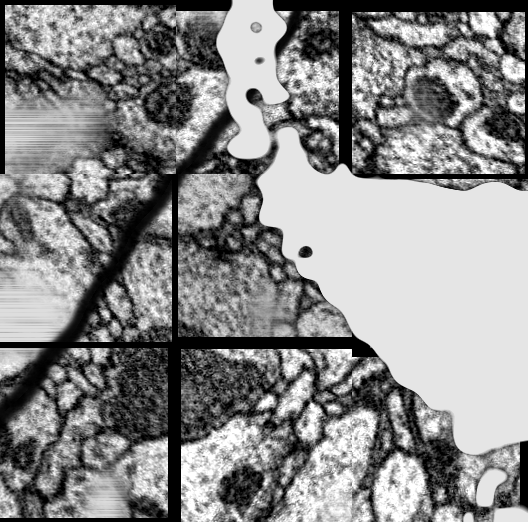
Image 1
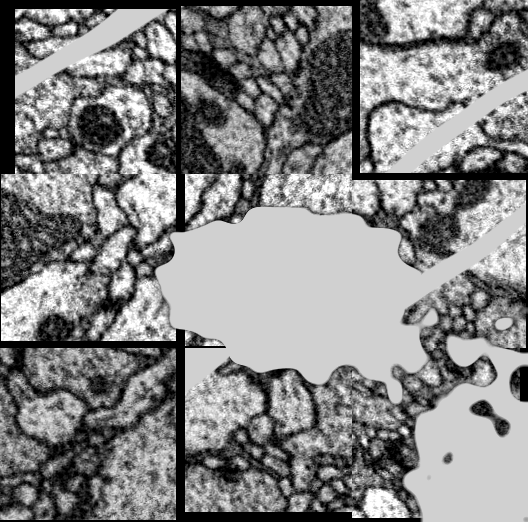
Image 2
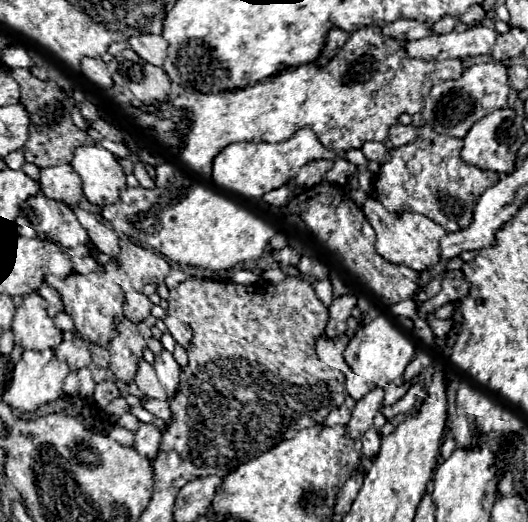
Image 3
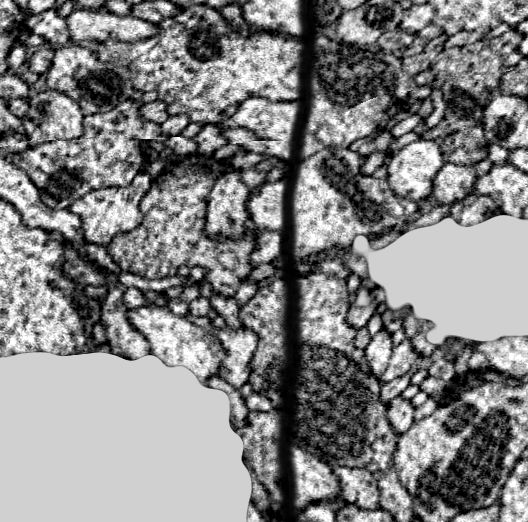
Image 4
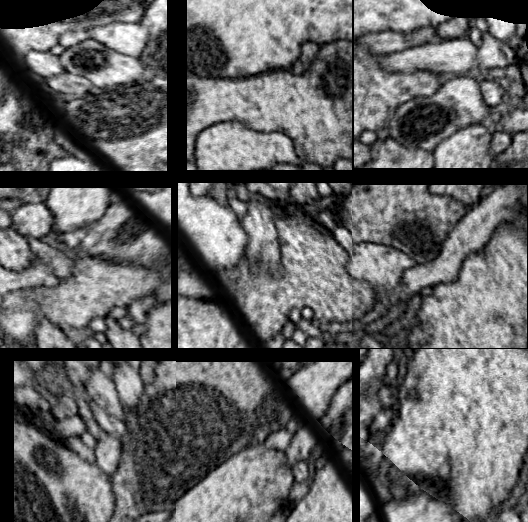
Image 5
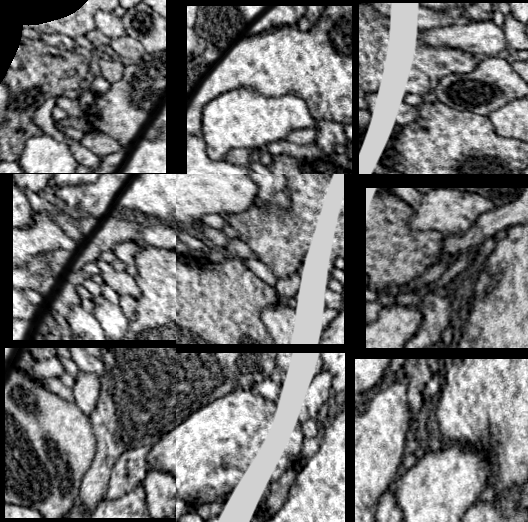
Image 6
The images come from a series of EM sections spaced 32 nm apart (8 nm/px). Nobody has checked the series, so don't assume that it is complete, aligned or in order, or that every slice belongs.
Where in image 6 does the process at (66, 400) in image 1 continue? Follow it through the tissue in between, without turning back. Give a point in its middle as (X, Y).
(87, 390)

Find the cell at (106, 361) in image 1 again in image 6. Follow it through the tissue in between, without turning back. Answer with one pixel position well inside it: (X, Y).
(112, 319)

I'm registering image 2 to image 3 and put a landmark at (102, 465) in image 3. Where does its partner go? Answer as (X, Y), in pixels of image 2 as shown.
(225, 121)

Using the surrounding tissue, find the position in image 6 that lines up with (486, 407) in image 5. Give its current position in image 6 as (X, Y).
(525, 367)

